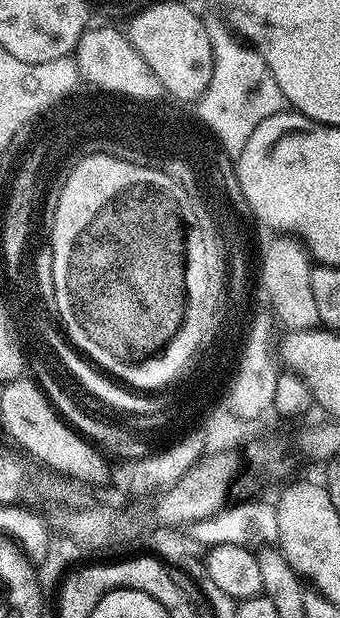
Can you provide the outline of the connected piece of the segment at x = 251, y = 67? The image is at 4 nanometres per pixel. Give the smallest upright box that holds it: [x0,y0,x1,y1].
[197,19,285,157]

